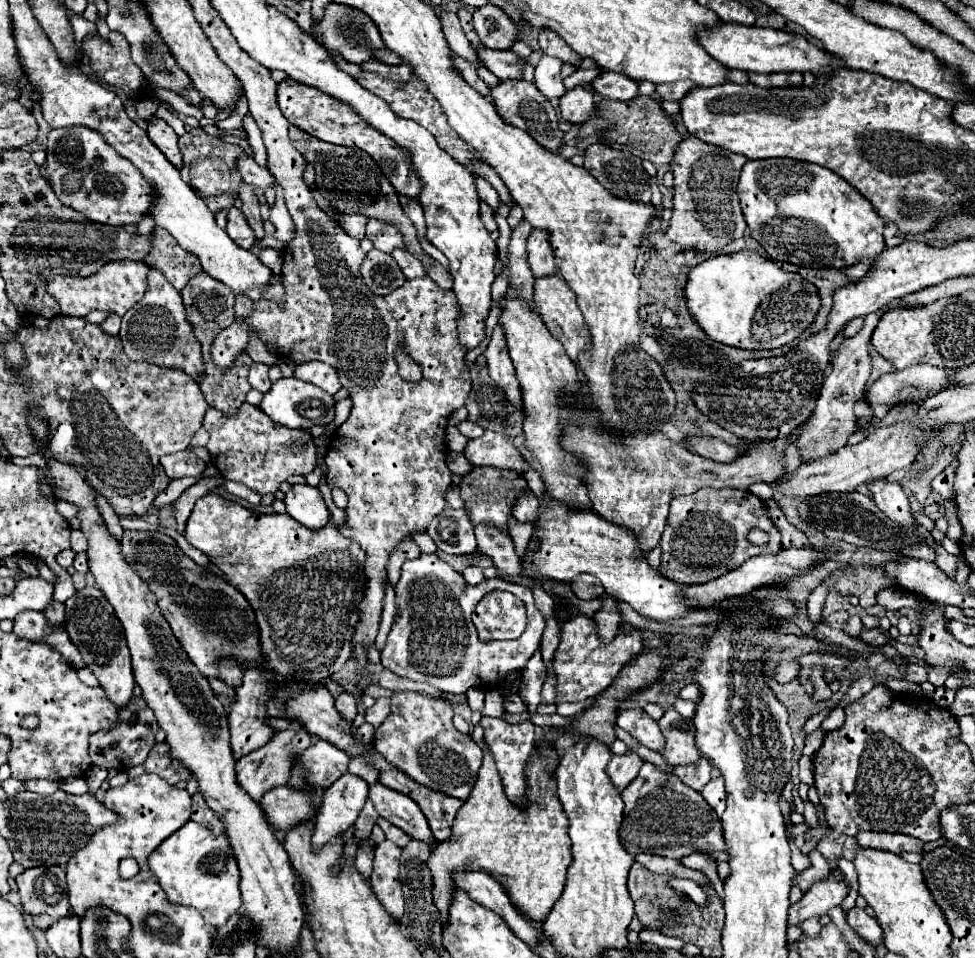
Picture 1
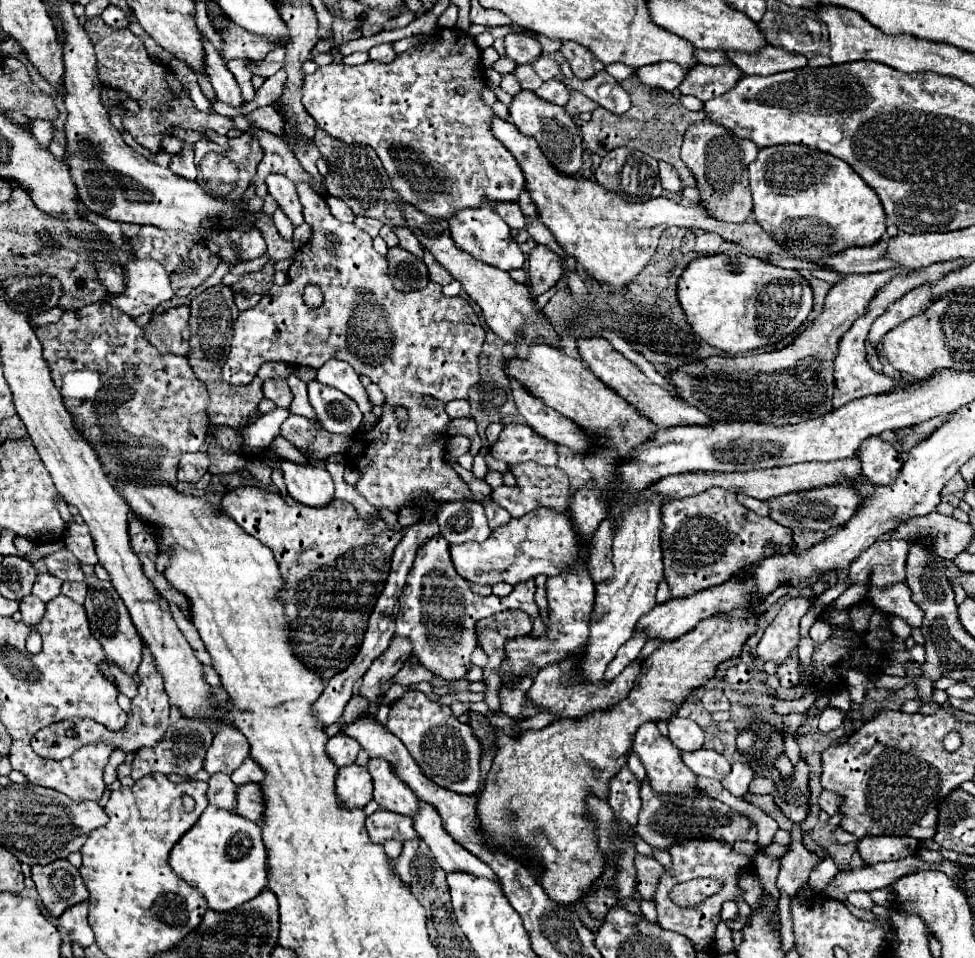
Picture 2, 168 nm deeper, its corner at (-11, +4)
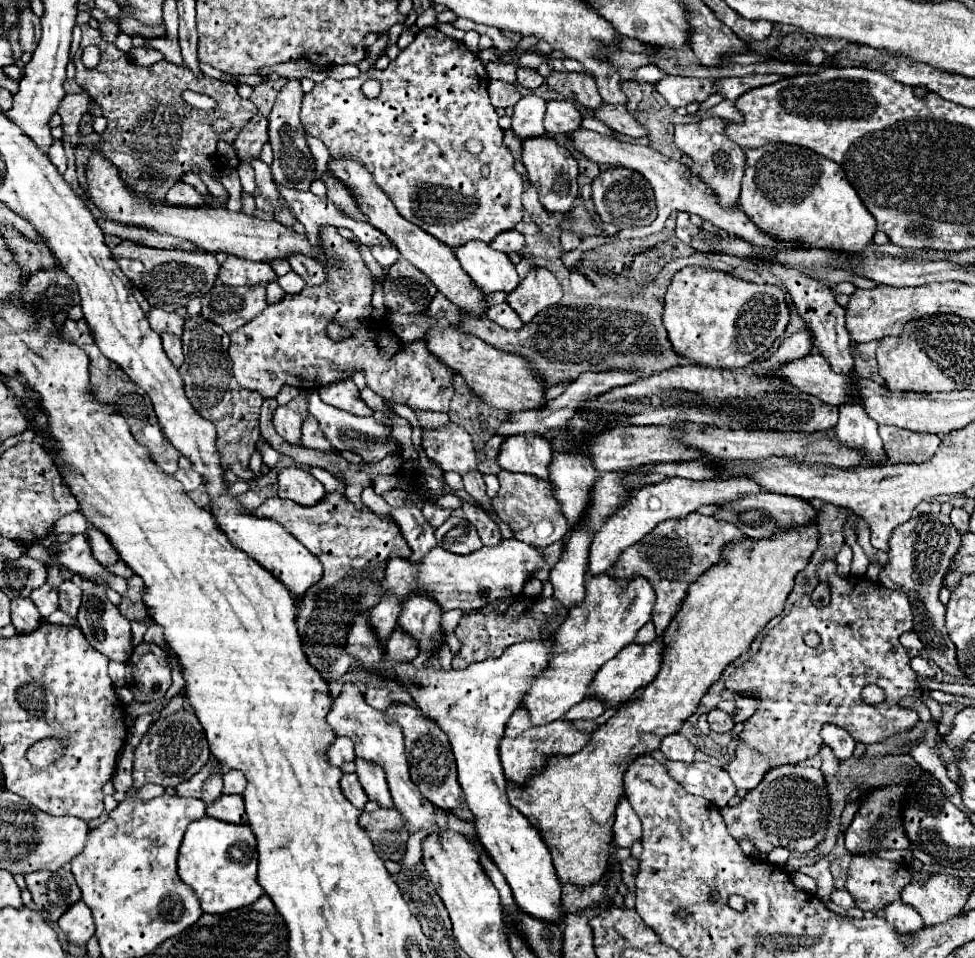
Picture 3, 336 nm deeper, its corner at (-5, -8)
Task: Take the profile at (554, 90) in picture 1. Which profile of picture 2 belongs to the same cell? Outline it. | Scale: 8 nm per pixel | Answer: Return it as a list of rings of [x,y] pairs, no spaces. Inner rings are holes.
[[[547,80],[547,82],[543,82],[541,88],[535,90],[535,94],[553,102],[553,104],[565,106],[571,96],[571,90],[567,88],[567,84],[563,84],[563,80]]]

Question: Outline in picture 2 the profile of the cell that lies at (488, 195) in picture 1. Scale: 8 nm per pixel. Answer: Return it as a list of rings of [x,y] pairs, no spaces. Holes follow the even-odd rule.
[[[497,202],[493,208],[499,212],[499,216],[505,220],[505,224],[507,224],[509,228],[515,228],[515,230],[525,228],[525,216],[523,216],[523,212],[521,212],[521,208],[519,208],[517,202],[515,202],[515,204]]]

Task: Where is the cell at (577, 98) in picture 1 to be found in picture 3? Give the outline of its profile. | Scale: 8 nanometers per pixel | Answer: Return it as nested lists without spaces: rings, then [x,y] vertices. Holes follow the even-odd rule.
[[[549,100],[545,110],[545,130],[549,134],[567,134],[581,128],[583,116],[569,100]]]

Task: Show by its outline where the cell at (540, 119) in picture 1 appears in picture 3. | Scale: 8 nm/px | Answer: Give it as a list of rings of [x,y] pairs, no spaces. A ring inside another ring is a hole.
[[[541,136],[533,140],[523,142],[523,158],[521,162],[527,168],[529,182],[537,186],[539,202],[545,206],[547,212],[553,214],[567,214],[573,208],[573,200],[579,196],[579,184],[577,184],[577,160],[559,144],[555,144],[551,138]]]

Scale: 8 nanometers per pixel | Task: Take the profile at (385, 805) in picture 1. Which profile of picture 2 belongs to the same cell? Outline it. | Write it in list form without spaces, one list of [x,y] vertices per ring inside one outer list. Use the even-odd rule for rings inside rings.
[[[371,758],[367,768],[373,776],[375,802],[385,810],[415,818],[415,812],[419,812],[419,798],[393,774],[391,764],[387,764],[383,758]]]

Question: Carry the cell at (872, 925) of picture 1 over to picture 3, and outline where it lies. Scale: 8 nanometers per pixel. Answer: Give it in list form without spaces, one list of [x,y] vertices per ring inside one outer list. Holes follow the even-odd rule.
[[[833,890],[831,900],[833,900],[837,906],[841,906],[841,908],[853,908],[853,906],[855,906],[853,896],[851,896],[847,890]]]

